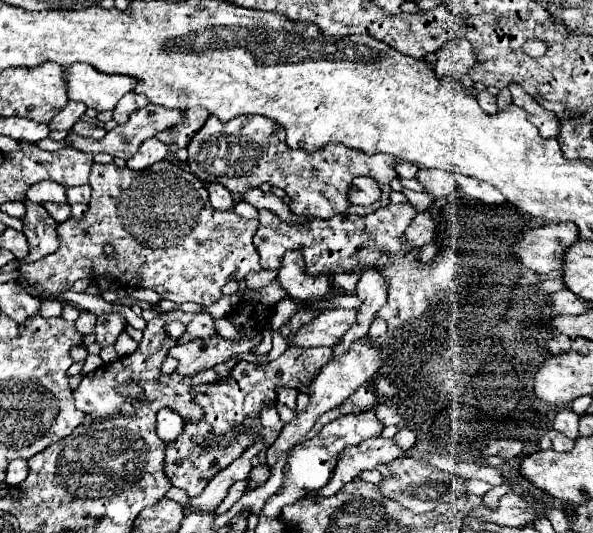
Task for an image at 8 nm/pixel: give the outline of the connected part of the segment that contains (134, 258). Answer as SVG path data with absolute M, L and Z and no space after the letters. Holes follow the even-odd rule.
M159 161L143 171L131 171L129 167L117 167L115 163L93 163L89 185L93 193L87 213L81 219L69 219L57 227L57 235L61 237L59 249L35 263L19 267L25 283L39 289L39 293L57 297L59 293L71 289L71 285L79 279L107 275L121 287L153 289L161 295L161 299L169 299L177 305L187 301L213 305L219 301L221 287L225 283L241 281L249 271L261 271L259 257L253 247L253 235L259 223L237 217L231 209L215 211L205 185L181 167L169 161ZM105 245L113 247L113 257L105 253Z

